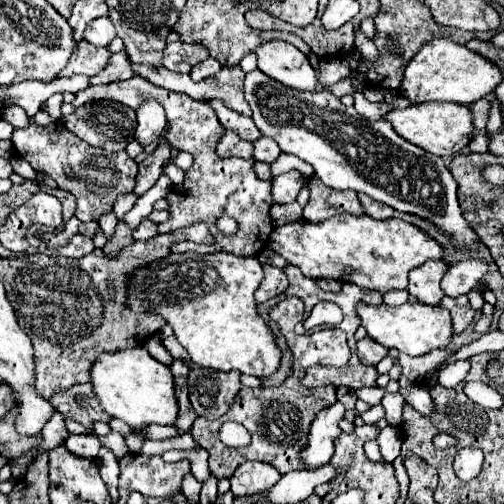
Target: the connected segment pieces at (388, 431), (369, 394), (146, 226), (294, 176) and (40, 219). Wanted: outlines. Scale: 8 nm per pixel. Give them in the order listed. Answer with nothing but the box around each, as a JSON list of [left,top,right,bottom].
[[377,425,401,463],[355,387,386,406],[133,219,157,241],[273,171,305,203],[14,191,61,227]]

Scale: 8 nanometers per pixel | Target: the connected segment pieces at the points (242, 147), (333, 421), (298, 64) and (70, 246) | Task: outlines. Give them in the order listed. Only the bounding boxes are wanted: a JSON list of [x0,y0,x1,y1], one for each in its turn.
[[215,133,253,159],[301,403,345,467],[255,41,317,91],[53,235,95,259]]

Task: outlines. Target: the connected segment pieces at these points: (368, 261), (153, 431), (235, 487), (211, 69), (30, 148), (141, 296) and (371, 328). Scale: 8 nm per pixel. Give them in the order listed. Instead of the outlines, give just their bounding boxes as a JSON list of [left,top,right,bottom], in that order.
[[269,215,443,295],[141,425,177,439],[231,461,281,495],[191,57,221,81],[11,121,137,221],[127,251,281,377],[357,303,453,357]]

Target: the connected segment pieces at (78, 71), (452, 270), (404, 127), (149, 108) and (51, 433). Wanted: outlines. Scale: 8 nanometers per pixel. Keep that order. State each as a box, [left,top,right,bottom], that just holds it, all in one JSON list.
[[57,41,111,77],[441,259,487,297],[385,103,473,157],[135,99,167,147],[41,413,69,453]]

